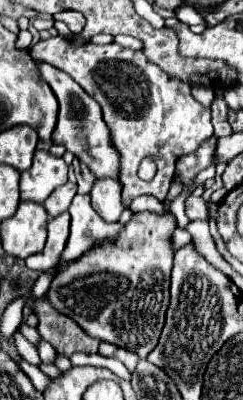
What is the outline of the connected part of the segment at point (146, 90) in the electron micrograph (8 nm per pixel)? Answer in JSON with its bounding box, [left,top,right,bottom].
[29,35,213,201]

